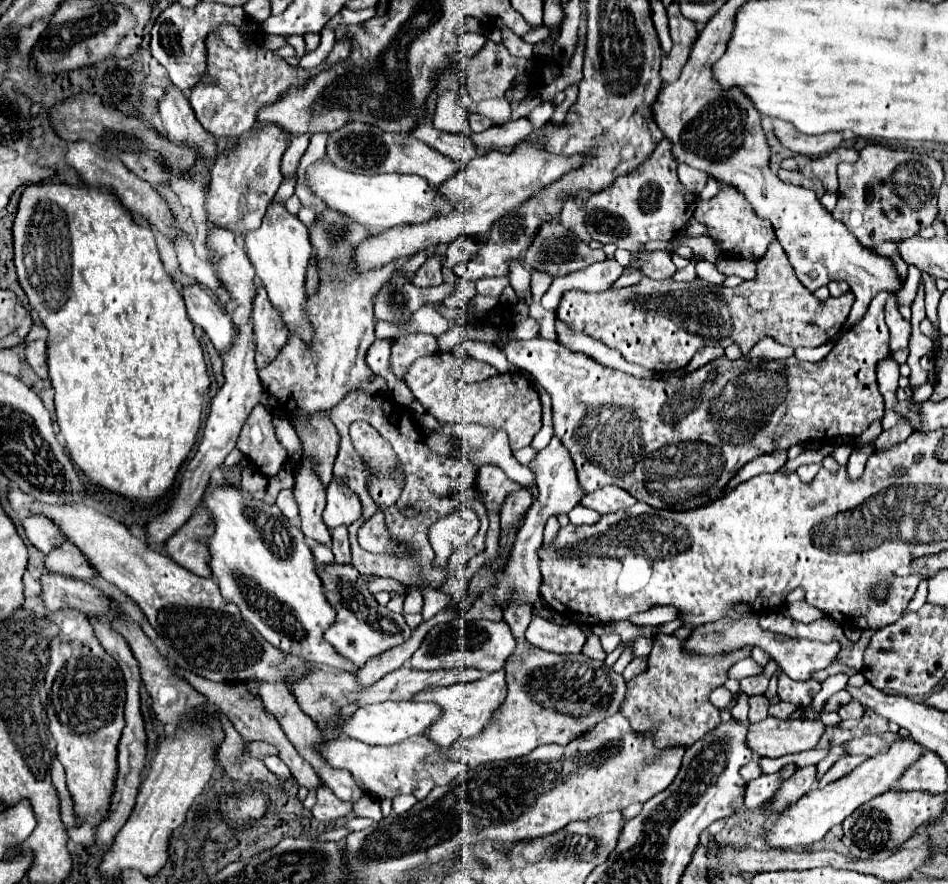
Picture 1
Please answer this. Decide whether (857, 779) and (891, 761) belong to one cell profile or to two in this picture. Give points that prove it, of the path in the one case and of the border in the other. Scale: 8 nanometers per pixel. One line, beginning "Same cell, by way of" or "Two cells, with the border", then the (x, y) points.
Same cell, by way of (874, 764)

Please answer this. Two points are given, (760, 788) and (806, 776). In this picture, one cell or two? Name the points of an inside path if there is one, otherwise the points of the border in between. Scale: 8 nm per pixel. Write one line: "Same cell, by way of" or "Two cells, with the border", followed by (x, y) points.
Two cells, with the border (770, 802), (781, 788), (782, 780), (792, 777), (796, 768)

